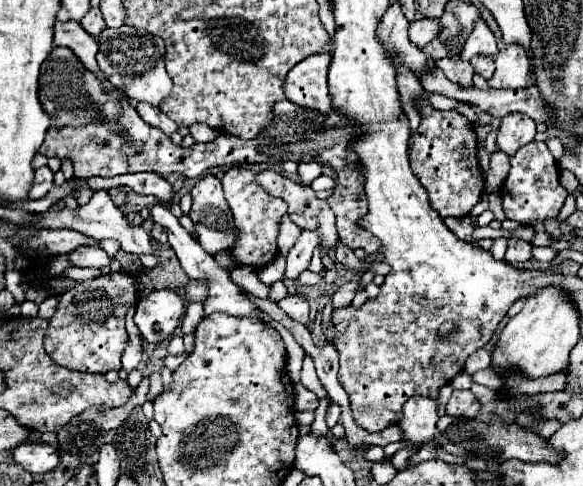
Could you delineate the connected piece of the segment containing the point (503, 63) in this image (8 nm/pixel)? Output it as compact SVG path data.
M506 45L496 53L496 71L488 85L498 89L526 89L532 85L530 59L520 45Z

